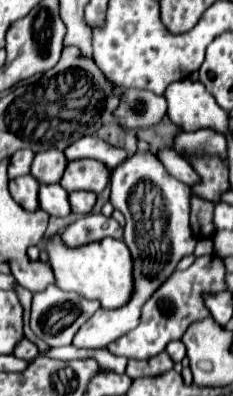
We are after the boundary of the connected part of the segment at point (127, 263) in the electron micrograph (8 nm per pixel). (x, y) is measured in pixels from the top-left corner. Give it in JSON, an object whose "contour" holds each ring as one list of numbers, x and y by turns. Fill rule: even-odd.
{"contour":[[52,237,48,243,48,263,54,269,56,285,62,291,74,291,80,293,84,299,100,301,104,309,120,309,124,303,132,299,132,255,124,241,116,239,104,239,100,243,90,243,78,249,68,249,62,245,60,237]]}

